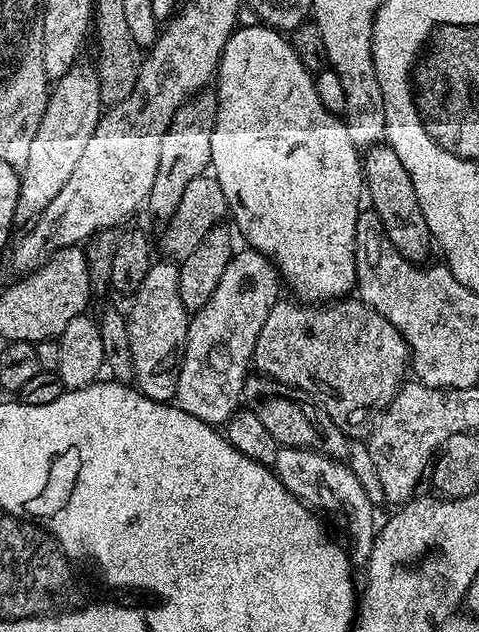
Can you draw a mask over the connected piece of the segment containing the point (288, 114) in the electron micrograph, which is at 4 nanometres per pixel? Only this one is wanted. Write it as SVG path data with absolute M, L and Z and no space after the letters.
M263 25L254 27L237 26L226 41L224 51L220 54L218 68L218 106L216 108L216 124L212 130L210 149L212 150L211 170L218 185L222 185L222 193L226 193L230 219L236 222L235 230L244 234L244 239L253 251L260 251L265 258L275 264L283 286L289 287L291 294L301 303L319 304L321 301L339 301L353 294L356 285L356 222L362 210L360 195L365 194L366 184L362 170L362 155L350 141L350 133L346 133L343 118L333 115L322 105L316 92L316 81L313 72L308 71L298 61L291 42L281 32Z

